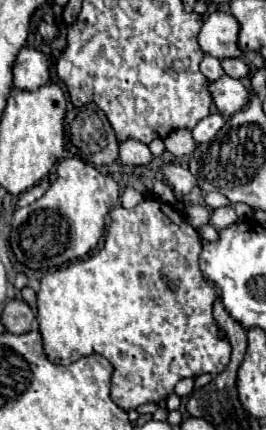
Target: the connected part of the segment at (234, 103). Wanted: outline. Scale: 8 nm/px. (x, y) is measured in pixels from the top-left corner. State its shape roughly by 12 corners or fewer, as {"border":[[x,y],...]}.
{"border":[[228,75],[210,83],[214,105],[226,119],[250,97],[242,81]]}

